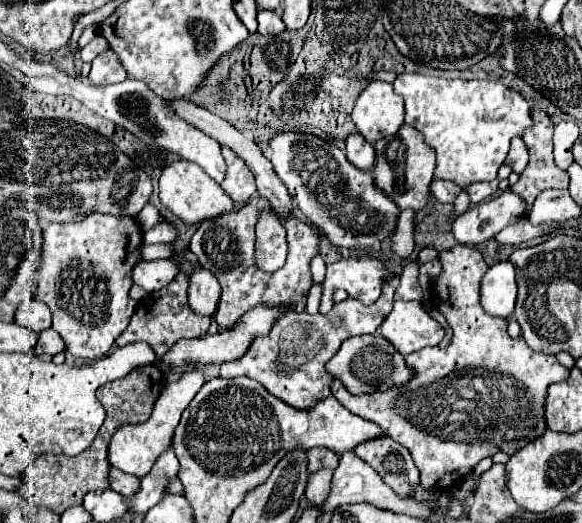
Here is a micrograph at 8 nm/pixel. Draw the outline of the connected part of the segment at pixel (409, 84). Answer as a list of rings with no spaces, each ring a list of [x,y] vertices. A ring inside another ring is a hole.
[[[403,73],[397,75],[393,85],[395,93],[405,99],[405,123],[421,131],[425,143],[435,151],[435,177],[449,179],[461,187],[453,213],[447,217],[447,223],[453,223],[471,205],[465,189],[477,181],[493,181],[507,157],[511,137],[531,127],[529,103],[519,91],[505,87],[501,81],[463,81]]]

